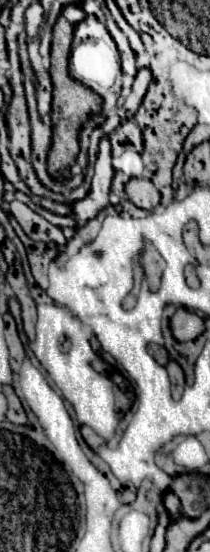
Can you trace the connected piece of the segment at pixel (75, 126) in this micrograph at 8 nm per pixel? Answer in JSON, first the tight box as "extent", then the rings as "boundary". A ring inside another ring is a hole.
{"extent":[48,16,102,180],"boundary":[[[60,16],[54,24],[54,38],[52,38],[52,52],[50,52],[50,76],[54,84],[54,100],[52,100],[52,126],[54,126],[54,138],[52,138],[52,148],[48,154],[48,172],[54,180],[68,180],[70,168],[76,162],[76,156],[80,152],[78,144],[78,134],[82,128],[82,122],[100,112],[102,98],[94,90],[86,88],[84,84],[76,82],[70,72],[68,72],[68,58],[70,58],[70,44],[72,44],[72,34],[74,34],[74,24],[68,22],[64,16]]]}

